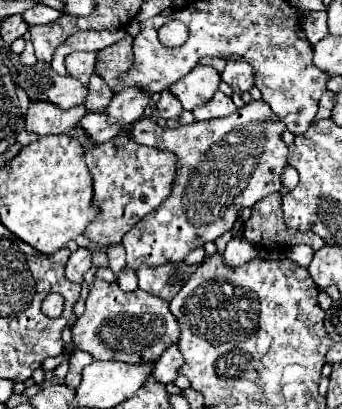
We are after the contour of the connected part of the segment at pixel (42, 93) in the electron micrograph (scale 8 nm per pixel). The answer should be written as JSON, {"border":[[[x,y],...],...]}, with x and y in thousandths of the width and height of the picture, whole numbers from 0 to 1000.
{"border":[[[140,152],[64,161],[47,200],[82,230],[88,249],[152,249],[175,264],[234,259],[257,230],[234,196],[164,181]]]}

